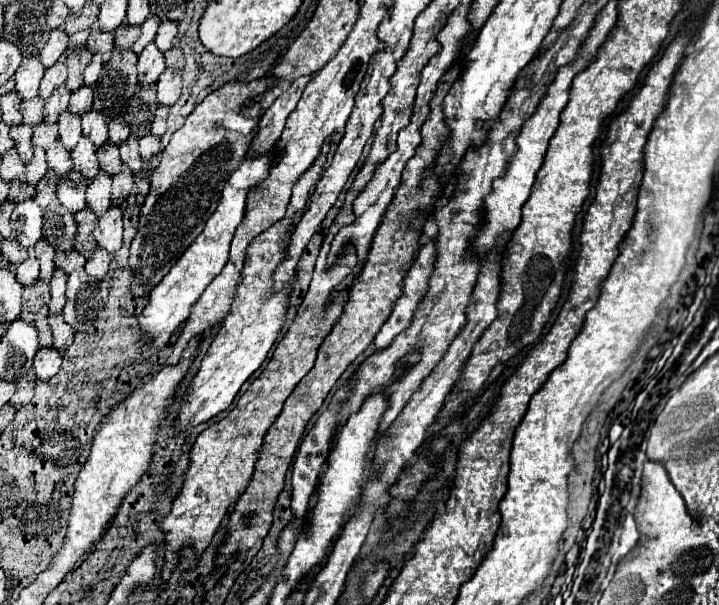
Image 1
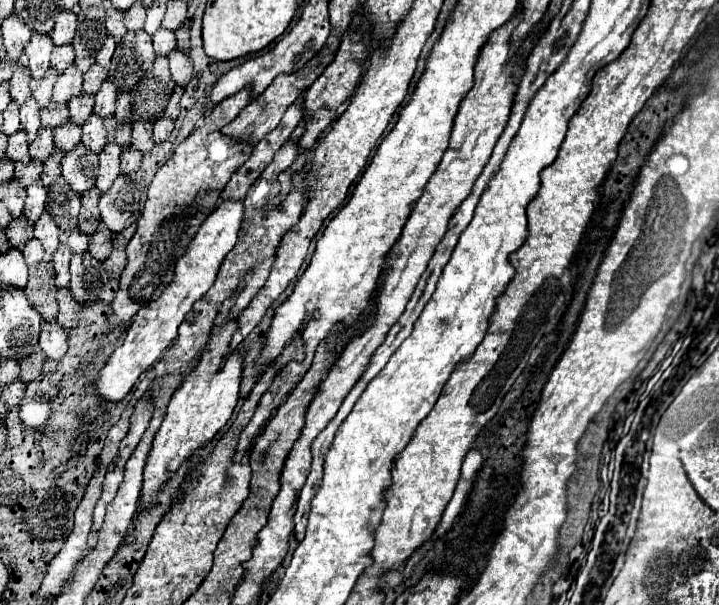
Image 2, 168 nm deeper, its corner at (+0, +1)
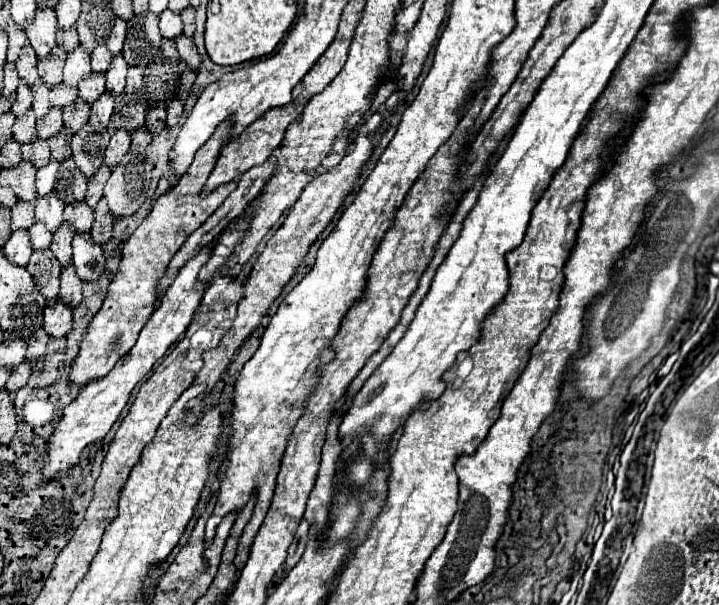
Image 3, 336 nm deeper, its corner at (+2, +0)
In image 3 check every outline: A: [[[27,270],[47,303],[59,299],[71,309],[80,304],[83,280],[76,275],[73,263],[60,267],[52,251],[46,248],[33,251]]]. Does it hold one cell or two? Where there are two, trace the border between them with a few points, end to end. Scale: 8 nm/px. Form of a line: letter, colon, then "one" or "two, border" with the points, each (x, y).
A: two, border (62, 267), (58, 279), (59, 298)

